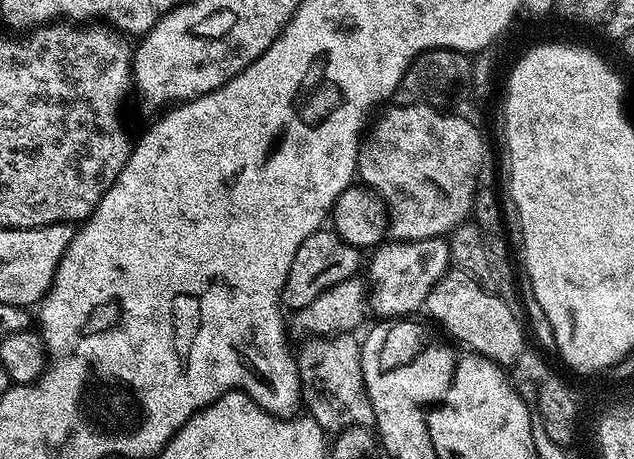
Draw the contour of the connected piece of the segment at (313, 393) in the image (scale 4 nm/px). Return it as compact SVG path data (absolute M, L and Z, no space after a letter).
M352 333L308 337L300 351L298 347L295 352L306 411L308 407L307 414L328 433L363 424L364 418L367 420L370 415L368 400L364 394L364 374L360 360L362 343L356 337Z

